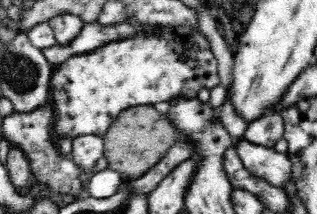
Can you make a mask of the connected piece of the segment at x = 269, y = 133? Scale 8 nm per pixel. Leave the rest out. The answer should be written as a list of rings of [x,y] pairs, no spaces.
[[[266,114],[250,121],[244,138],[258,144],[274,148],[278,139],[285,135],[285,121],[280,114]]]

